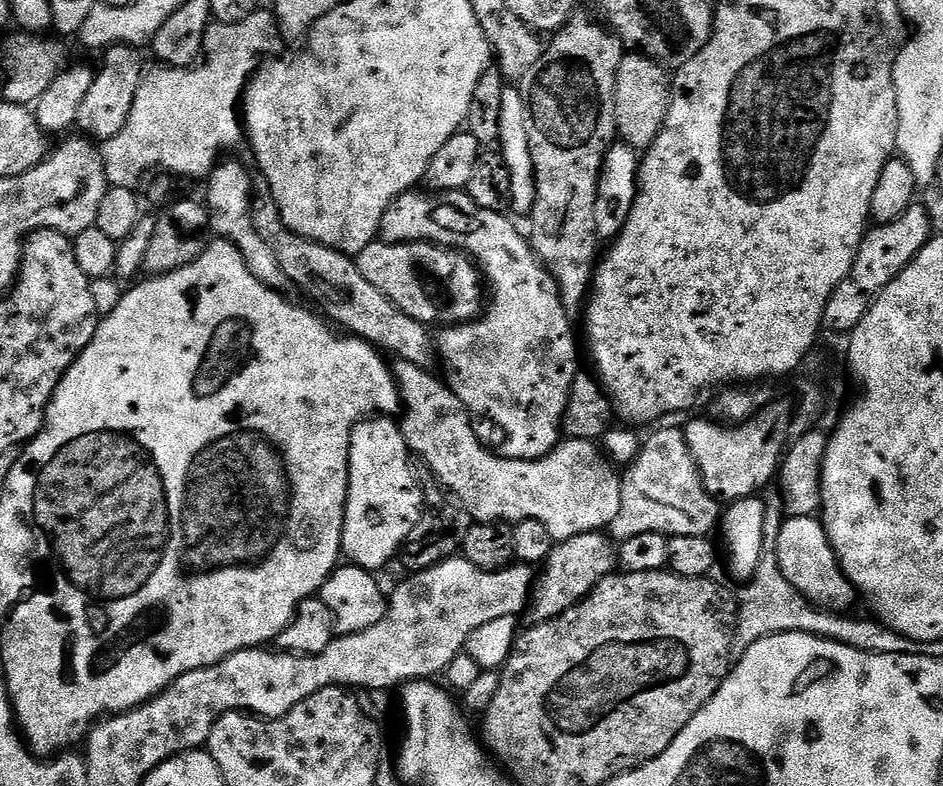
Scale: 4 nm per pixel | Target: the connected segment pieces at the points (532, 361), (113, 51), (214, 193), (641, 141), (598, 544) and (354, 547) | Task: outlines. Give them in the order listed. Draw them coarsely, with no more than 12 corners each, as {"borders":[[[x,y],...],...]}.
{"borders":[[[467,191],[403,192],[379,239],[476,261],[490,303],[438,336],[481,444],[561,443],[578,371],[554,278]],[[113,44],[76,124],[103,142],[122,130],[144,76],[139,47]],[[242,161],[206,178],[208,226],[238,249],[266,286],[289,287],[252,221],[254,188]],[[628,54],[616,75],[616,135],[637,150],[658,138],[669,69]],[[603,531],[556,541],[535,577],[532,620],[580,604],[618,568]],[[395,419],[354,426],[340,546],[367,572],[425,515]]]}

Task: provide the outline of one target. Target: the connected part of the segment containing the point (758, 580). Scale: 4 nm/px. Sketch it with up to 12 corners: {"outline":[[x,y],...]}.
{"outline":[[779,499],[765,510],[764,551],[738,592],[734,636],[805,632],[878,654],[914,641],[879,619],[821,610],[778,566]]}

